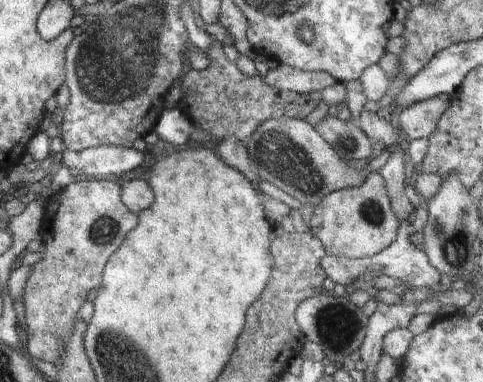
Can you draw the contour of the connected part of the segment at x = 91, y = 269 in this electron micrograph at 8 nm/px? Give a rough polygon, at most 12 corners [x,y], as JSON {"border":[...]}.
{"border":[[112,181],[45,203],[21,298],[39,364],[60,363],[78,307],[138,225]]}

